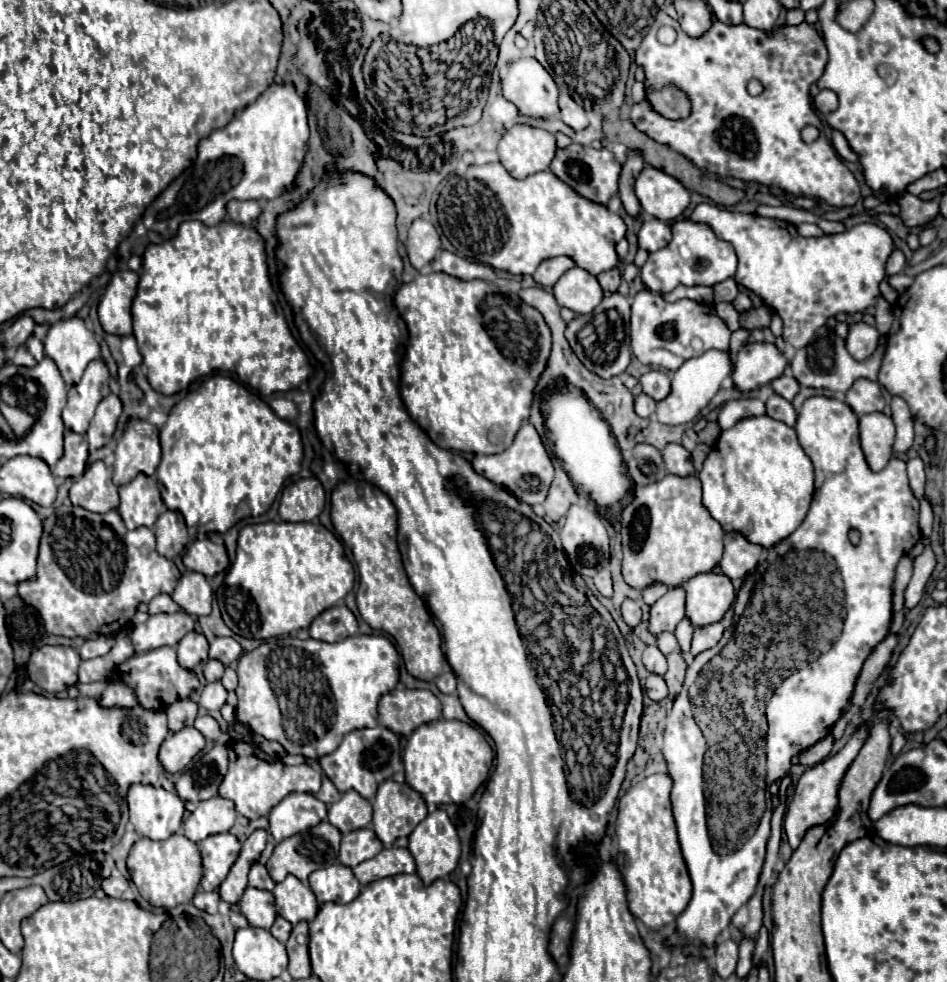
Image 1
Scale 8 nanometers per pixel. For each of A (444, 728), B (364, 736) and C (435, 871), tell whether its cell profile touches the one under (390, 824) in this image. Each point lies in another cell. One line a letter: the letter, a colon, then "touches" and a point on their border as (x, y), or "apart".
A: touches (419, 793)
B: touches (378, 785)
C: touches (418, 823)

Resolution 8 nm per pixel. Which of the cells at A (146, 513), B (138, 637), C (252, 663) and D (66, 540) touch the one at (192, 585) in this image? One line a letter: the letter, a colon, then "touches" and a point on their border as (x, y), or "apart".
A: apart
B: touches (188, 613)
C: apart
D: touches (176, 585)

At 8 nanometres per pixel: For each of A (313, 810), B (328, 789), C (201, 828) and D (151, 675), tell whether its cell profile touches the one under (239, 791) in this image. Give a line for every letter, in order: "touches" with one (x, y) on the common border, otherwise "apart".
A: touches (286, 795)
B: touches (320, 785)
C: touches (231, 801)
D: apart

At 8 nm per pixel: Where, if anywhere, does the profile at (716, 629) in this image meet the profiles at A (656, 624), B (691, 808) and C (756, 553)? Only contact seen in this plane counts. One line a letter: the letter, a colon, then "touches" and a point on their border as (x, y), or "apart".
A: apart
B: touches (711, 647)
C: apart

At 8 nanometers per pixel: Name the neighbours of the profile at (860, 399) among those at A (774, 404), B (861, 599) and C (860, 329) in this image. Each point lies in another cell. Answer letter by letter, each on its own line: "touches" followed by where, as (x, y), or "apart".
A: apart
B: touches (849, 406)
C: apart

